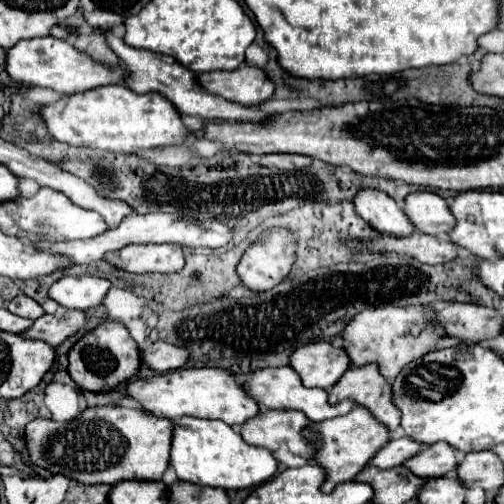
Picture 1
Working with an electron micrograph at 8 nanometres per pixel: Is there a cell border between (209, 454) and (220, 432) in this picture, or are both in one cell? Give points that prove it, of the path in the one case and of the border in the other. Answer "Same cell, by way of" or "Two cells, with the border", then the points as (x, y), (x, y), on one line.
Same cell, by way of (210, 452)

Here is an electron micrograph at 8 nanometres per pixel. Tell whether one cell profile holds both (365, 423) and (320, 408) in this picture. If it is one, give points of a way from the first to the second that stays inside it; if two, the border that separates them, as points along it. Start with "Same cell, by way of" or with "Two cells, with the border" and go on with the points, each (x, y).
Two cells, with the border (314, 425), (347, 415), (357, 404)

